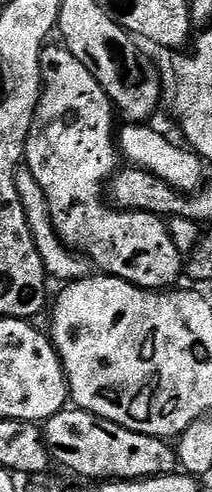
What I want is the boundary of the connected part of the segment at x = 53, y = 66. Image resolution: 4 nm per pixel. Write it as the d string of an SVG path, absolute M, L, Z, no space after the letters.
M48 44L44 48L43 54L41 55L41 71L43 72L43 97L39 100L39 109L35 112L35 122L27 140L25 168L32 172L34 179L36 179L44 192L45 199L48 203L48 214L51 216L52 227L55 229L56 235L68 249L74 251L76 254L82 255L96 270L102 271L106 276L120 277L137 287L152 291L163 291L168 287L174 286L171 284L178 279L179 273L181 277L185 269L185 261L177 251L177 247L173 247L173 239L167 230L167 221L157 216L156 213L128 213L126 211L120 211L112 207L105 200L105 186L115 176L117 166L121 161L120 154L117 152L116 134L113 132L113 129L111 133L111 113L113 114L111 100L105 95L105 91L99 86L97 79L93 79L93 75L85 67L85 63L80 63L62 44Z

